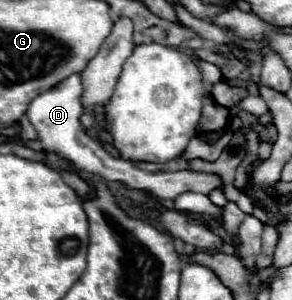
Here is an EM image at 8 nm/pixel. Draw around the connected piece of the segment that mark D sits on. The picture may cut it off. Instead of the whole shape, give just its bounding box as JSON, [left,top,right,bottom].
[28,74,222,198]

